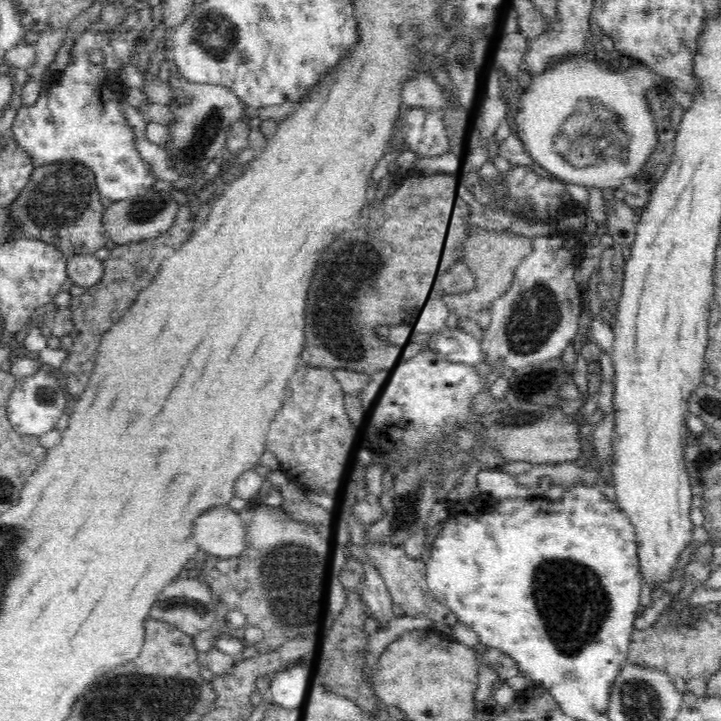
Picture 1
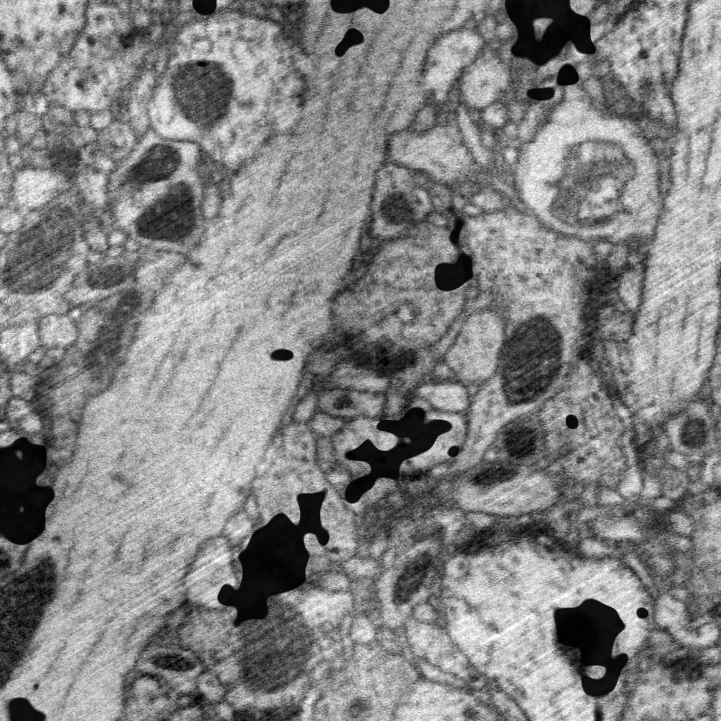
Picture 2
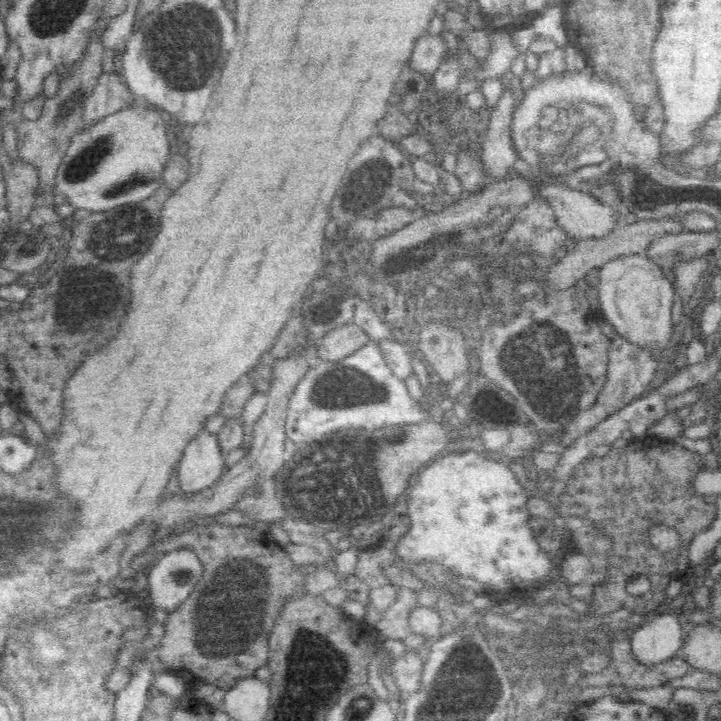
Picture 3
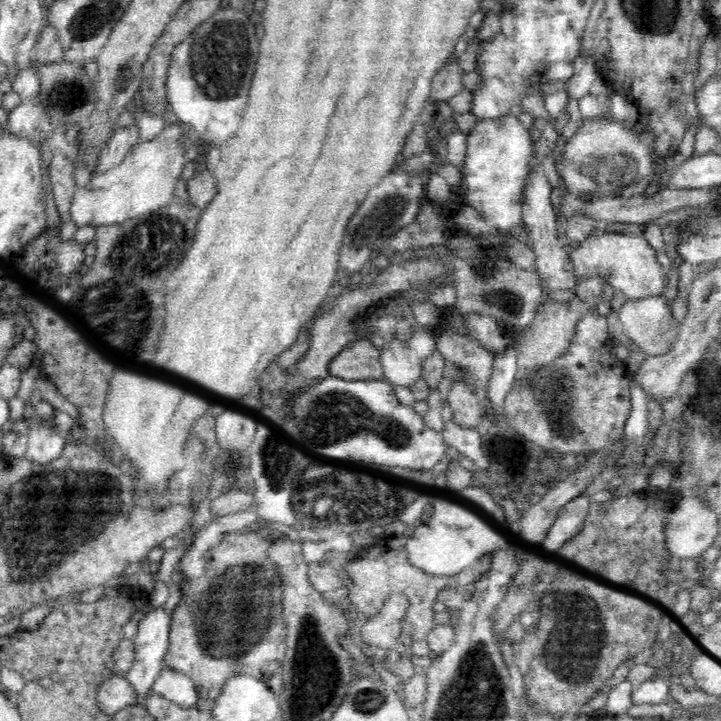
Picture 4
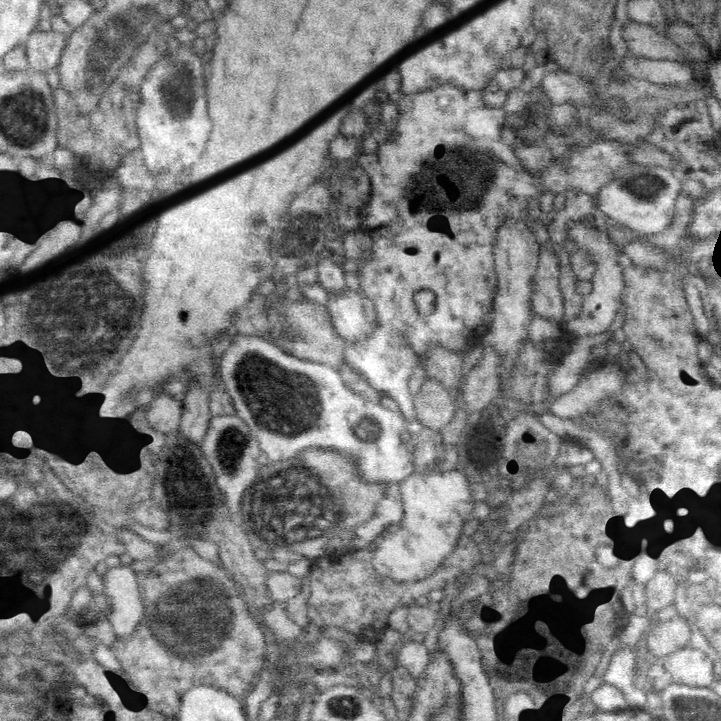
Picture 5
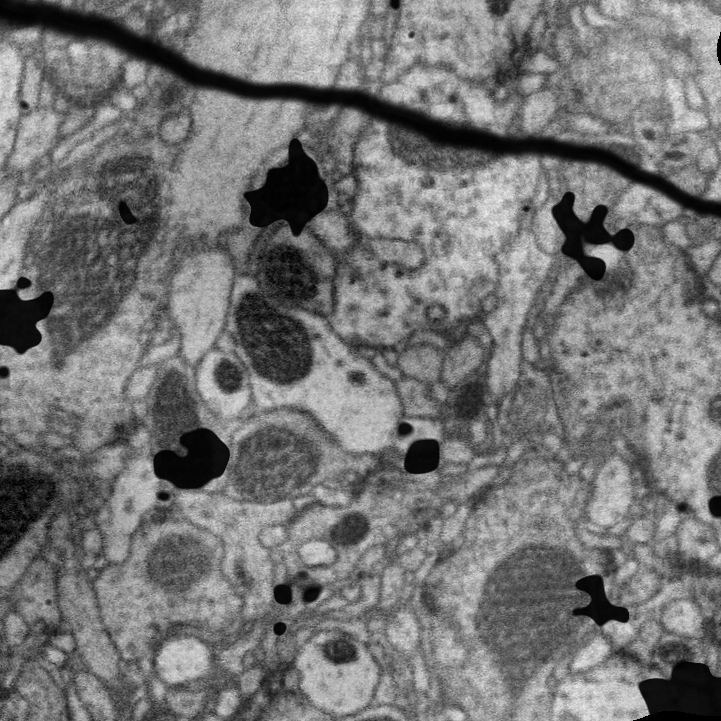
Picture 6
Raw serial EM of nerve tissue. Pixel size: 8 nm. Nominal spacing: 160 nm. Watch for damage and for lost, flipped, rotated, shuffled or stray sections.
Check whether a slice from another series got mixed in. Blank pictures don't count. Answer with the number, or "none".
none

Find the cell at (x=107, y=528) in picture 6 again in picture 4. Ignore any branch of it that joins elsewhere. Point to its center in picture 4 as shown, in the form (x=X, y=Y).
(x=152, y=642)

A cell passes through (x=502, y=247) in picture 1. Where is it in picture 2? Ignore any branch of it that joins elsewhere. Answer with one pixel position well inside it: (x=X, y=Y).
(x=475, y=357)

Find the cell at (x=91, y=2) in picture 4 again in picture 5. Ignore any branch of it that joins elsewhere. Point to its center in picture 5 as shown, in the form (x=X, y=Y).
(x=43, y=50)

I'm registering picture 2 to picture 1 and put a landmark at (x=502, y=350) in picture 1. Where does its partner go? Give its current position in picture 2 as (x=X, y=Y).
(x=505, y=395)

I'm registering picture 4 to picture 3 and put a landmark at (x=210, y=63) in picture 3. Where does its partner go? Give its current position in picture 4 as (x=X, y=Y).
(x=245, y=69)

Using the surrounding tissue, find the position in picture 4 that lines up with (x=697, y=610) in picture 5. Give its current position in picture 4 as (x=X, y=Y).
(x=715, y=643)

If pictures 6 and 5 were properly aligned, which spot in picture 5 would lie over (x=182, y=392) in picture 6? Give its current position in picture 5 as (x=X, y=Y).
(x=184, y=448)

